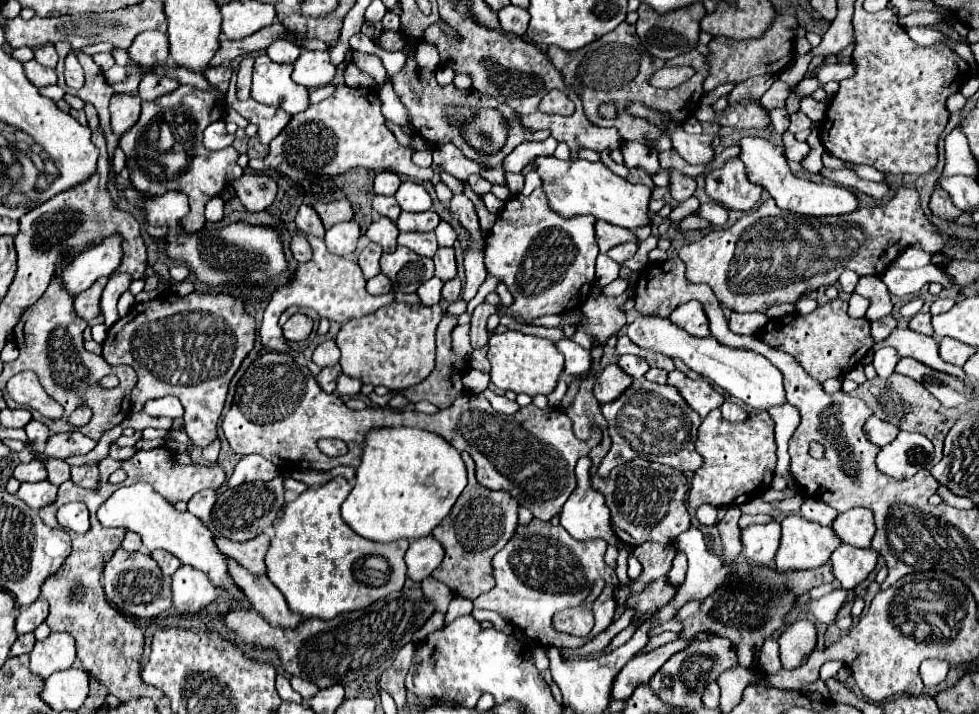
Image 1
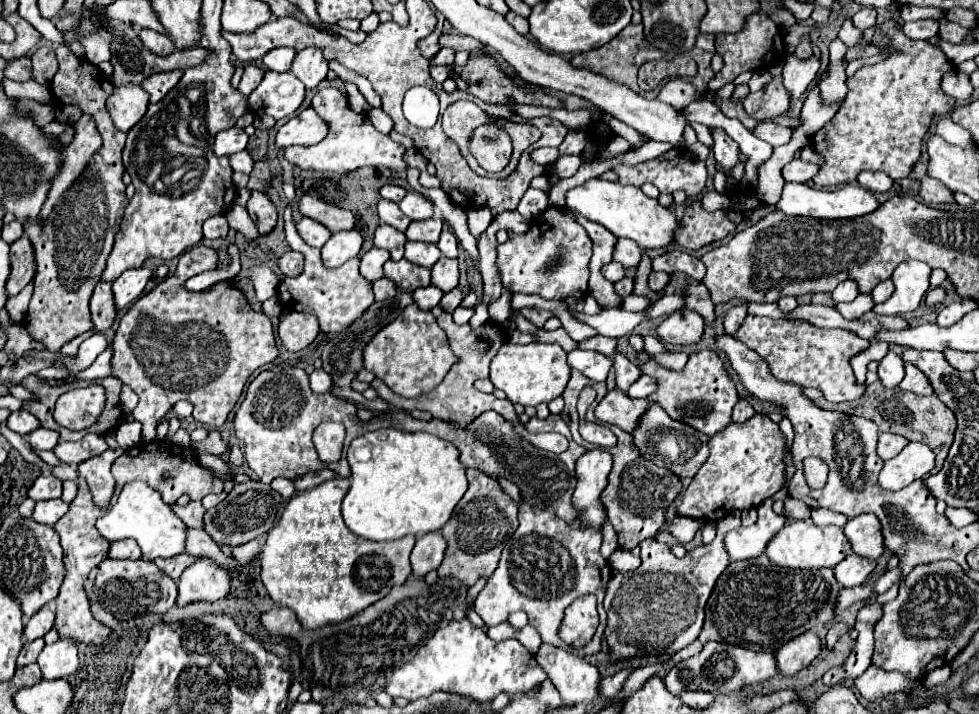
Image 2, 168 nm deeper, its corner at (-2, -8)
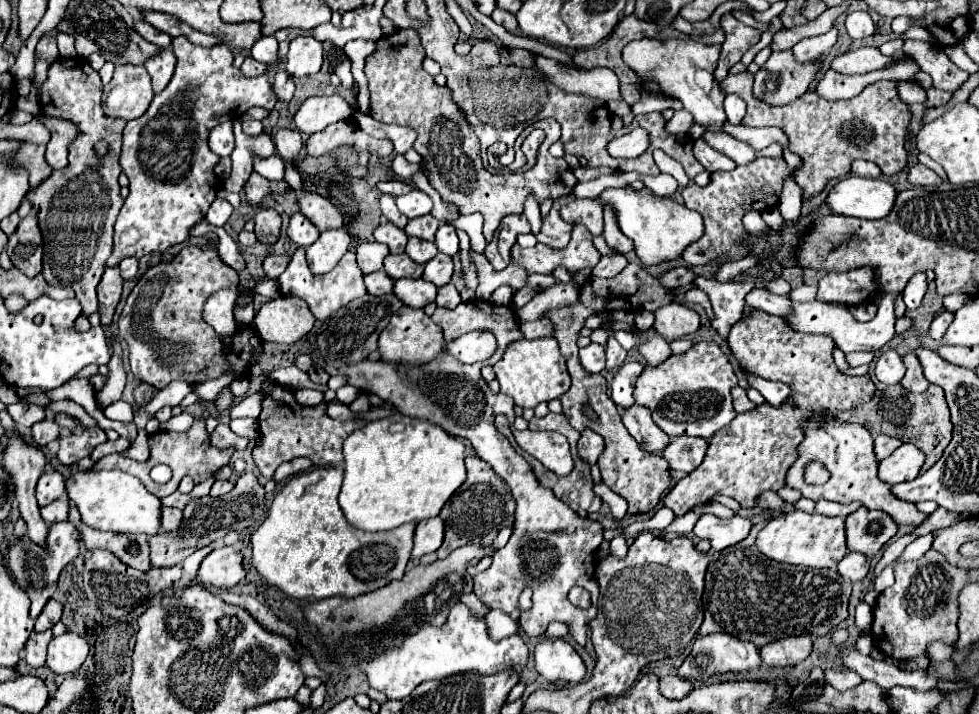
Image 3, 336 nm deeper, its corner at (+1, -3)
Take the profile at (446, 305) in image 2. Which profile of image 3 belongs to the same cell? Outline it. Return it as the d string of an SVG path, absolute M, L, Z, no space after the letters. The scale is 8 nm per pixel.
M448 283L444 287L438 289L438 297L436 297L436 305L438 307L446 307L446 309L454 309L460 303L460 293L454 287L454 283Z

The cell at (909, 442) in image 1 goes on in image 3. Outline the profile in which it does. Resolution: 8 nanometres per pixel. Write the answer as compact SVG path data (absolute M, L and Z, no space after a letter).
M902 443L890 457L878 463L878 477L888 483L904 483L918 477L920 467L924 465L924 453L912 443Z

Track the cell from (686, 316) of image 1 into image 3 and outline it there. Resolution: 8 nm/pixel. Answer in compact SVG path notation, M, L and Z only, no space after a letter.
M682 303L664 305L664 307L656 309L652 315L654 315L652 327L666 341L674 341L674 339L680 339L684 335L690 335L700 327L698 313L692 311L690 307L682 305Z

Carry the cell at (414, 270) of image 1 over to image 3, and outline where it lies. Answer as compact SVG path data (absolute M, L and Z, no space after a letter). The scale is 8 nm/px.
M400 253L400 255L388 255L384 259L384 271L388 273L390 279L420 279L422 277L422 271L424 271L424 265L420 263L414 263L412 259L408 259L408 255Z

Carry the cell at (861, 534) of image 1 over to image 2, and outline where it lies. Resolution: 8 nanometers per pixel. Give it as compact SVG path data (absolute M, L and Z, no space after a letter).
M861 514L857 518L851 518L845 524L843 532L851 542L855 554L865 556L869 560L875 560L883 554L883 536L875 514Z

